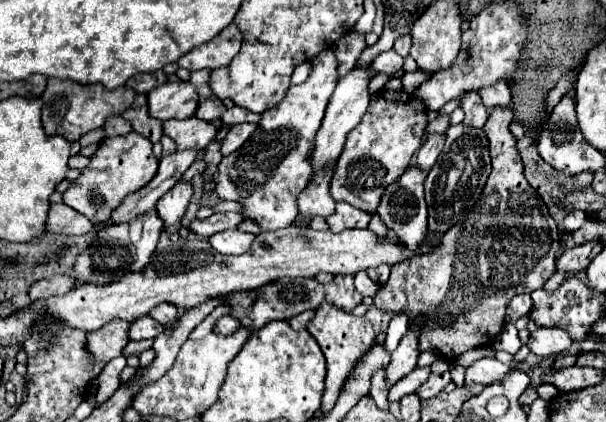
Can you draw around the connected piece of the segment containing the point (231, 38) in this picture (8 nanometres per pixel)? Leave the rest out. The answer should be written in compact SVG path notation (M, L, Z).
M230 24L228 28L224 28L224 32L216 34L212 40L196 46L192 52L188 52L188 56L182 56L178 60L180 68L186 70L218 70L224 68L232 62L232 58L238 54L240 50L240 42L242 42L242 34L240 30Z

